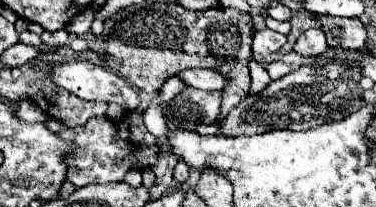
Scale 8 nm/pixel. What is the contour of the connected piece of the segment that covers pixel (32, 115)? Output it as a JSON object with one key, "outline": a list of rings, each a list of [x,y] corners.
{"outline":[[[22,101],[16,109],[16,115],[22,119],[22,121],[30,121],[30,123],[46,123],[50,119],[50,115],[46,115],[40,107],[36,107],[34,103],[30,101]]]}

